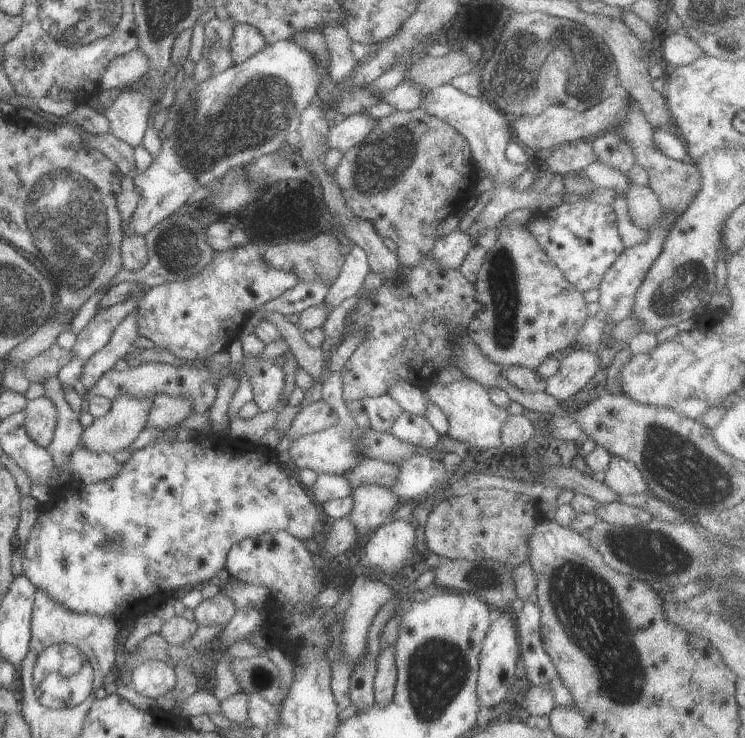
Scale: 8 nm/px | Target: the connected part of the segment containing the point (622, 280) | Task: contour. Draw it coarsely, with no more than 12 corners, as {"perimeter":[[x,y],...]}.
{"perimeter":[[661,208],[647,240],[603,274],[599,310],[628,318],[637,288],[682,212]]}

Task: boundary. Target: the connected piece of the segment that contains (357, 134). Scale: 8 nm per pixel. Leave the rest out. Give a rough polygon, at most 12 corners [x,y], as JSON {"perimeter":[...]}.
{"perimeter":[[364,112],[345,117],[325,134],[328,149],[345,153],[377,121]]}

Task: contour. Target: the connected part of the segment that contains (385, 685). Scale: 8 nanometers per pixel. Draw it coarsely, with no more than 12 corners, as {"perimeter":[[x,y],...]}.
{"perimeter":[[394,644],[376,657],[372,698],[385,708],[394,698]]}

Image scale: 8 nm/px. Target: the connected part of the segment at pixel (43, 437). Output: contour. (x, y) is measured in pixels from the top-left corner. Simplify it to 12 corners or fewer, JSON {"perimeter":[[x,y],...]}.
{"perimeter":[[44,397],[27,401],[23,429],[45,449],[53,438],[56,408]]}

